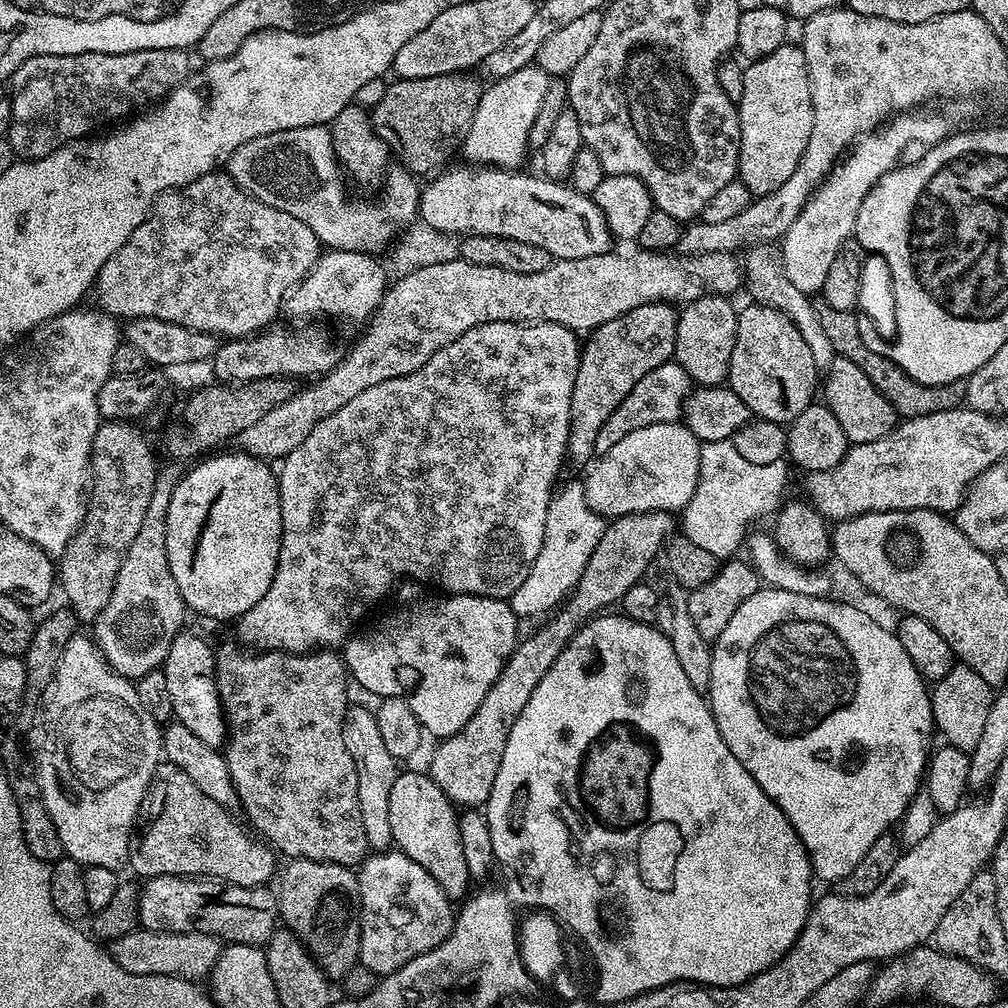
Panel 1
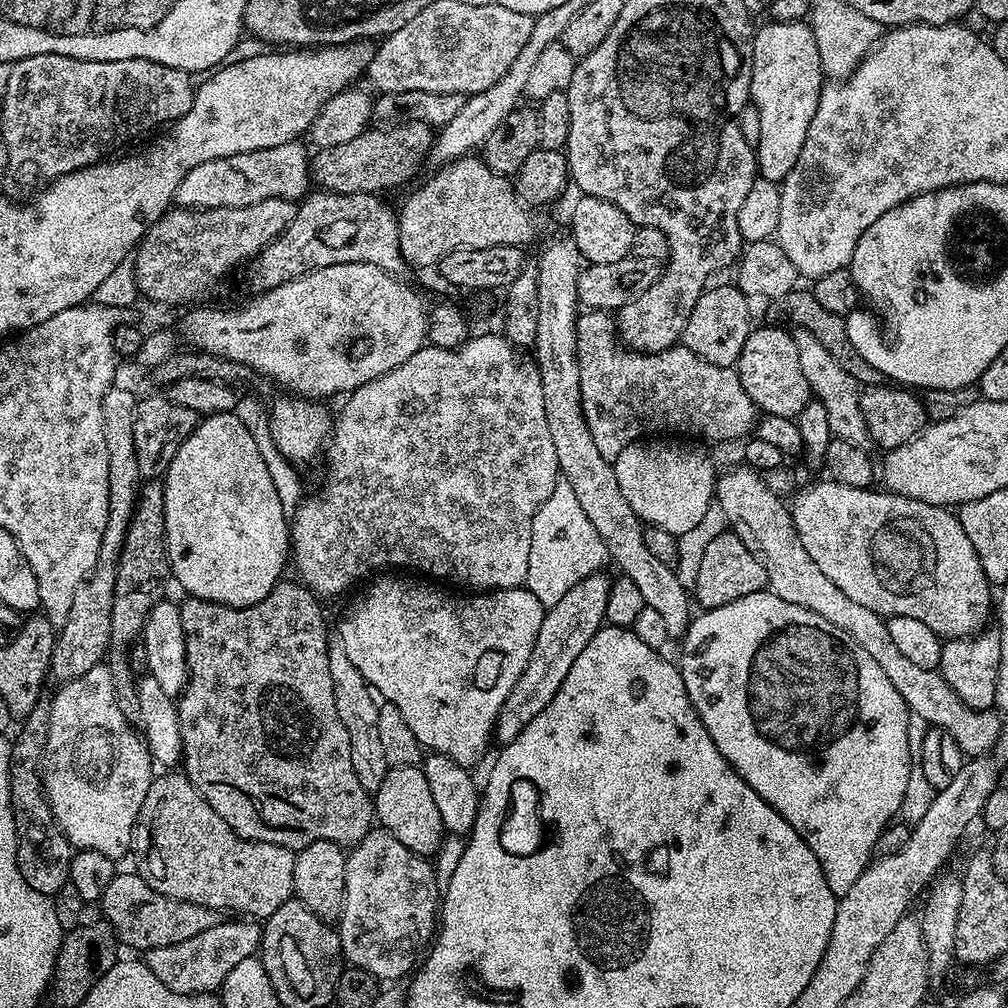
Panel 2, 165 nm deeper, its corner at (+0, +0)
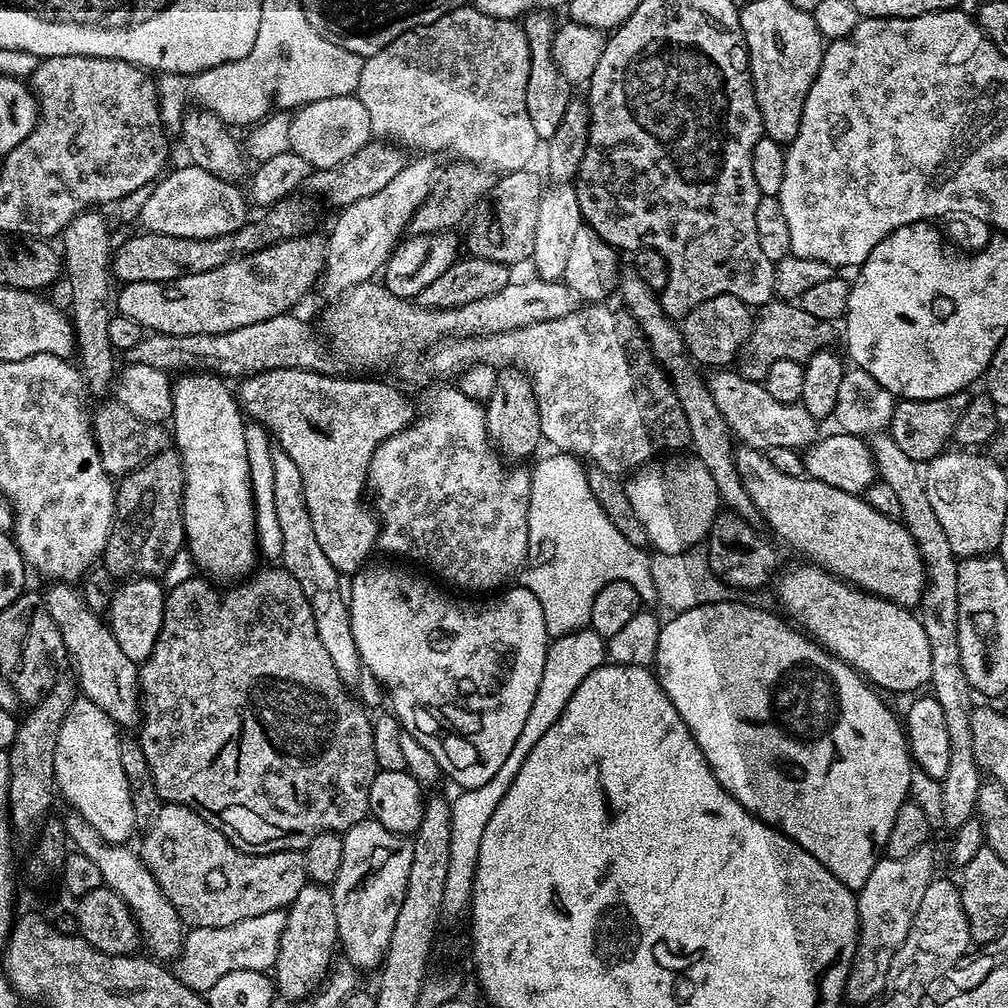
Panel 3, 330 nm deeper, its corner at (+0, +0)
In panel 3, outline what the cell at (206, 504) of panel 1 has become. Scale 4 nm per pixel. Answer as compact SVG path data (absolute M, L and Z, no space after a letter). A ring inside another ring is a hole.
M207 370L177 375L172 384L170 432L184 467L186 551L201 573L232 582L247 577L257 567L258 541L246 454L246 416L233 389L231 392L224 384L221 377Z

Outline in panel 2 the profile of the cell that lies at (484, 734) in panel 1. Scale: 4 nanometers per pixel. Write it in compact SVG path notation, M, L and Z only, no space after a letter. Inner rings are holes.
M604 574L588 576L578 582L578 586L568 590L562 596L562 602L545 611L542 630L538 630L538 642L534 644L530 662L526 670L522 670L522 678L514 684L514 690L496 720L494 736L501 745L514 742L514 738L518 738L518 734L522 734L522 730L526 730L526 726L530 726L530 722L534 722L534 718L550 706L554 694L558 694L562 682L566 682L566 674L570 674L578 654L586 650L586 642L590 642L590 638L594 638L596 631L605 623L606 598L611 585L612 580Z

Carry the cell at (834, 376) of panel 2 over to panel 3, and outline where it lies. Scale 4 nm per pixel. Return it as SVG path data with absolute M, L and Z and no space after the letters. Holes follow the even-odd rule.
M891 434L873 435L870 445L872 456L876 460L879 479L886 486L890 486L890 490L894 490L894 494L898 494L899 519L914 538L920 556L924 560L926 583L918 605L918 615L922 630L926 630L926 639L930 641L930 692L931 695L935 696L938 706L942 706L942 714L946 714L946 730L950 733L950 770L946 770L946 778L942 782L944 786L942 822L944 826L949 827L948 829L955 830L975 815L978 790L982 783L982 773L977 768L976 759L972 753L972 735L970 734L970 716L974 707L974 701L972 701L974 693L972 687L966 682L966 674L962 671L962 654L958 650L958 570L956 569L958 557L950 550L950 542L942 531L938 517L934 515L934 510L930 507L930 498L926 498L924 477L917 461L906 458L906 453L898 447L898 442L894 442Z

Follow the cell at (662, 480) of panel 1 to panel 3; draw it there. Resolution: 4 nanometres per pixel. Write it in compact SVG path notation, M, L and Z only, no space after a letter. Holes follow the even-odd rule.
M690 460L680 464L660 464L652 462L643 465L627 477L624 484L626 495L629 496L630 505L646 529L649 545L662 553L682 553L686 549L697 547L708 535L708 530L713 524L713 518L720 510L720 499L717 487L714 485L713 475L710 474L705 464Z

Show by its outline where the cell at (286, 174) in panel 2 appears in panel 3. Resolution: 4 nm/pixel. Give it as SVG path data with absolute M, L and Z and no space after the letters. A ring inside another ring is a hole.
M195 166L187 167L176 168L172 173L169 171L163 178L155 181L152 193L140 210L139 223L144 223L143 227L147 231L166 234L174 238L205 240L215 236L225 236L231 232L239 233L244 224L244 196L236 189L237 185L233 181L216 177L204 169Z

